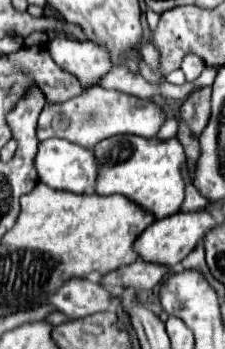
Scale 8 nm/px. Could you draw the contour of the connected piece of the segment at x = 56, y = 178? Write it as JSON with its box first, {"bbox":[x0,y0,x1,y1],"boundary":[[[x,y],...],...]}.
{"bbox":[35,138,99,192],"boundary":[[[59,138],[43,140],[39,142],[39,152],[35,158],[39,180],[55,190],[67,190],[67,192],[93,192],[97,178],[99,178],[99,162],[93,154],[93,150],[83,148],[73,142],[63,142]]]}

